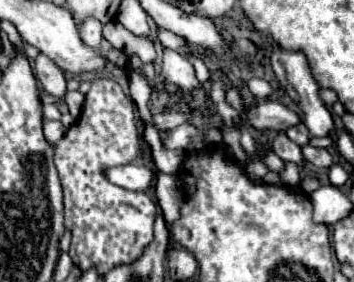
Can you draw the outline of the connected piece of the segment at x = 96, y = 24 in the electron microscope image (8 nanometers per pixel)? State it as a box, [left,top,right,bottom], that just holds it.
[78,19,102,49]

